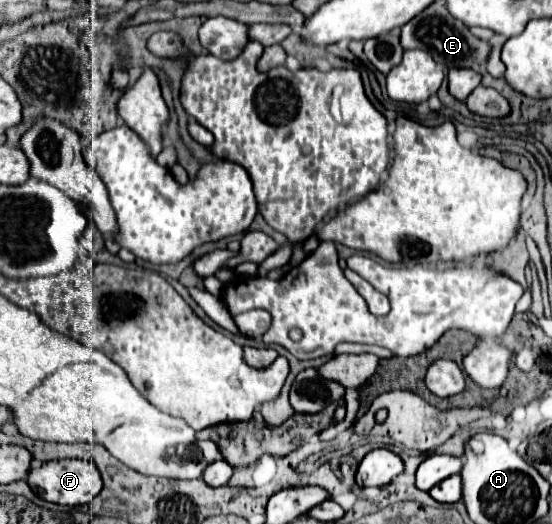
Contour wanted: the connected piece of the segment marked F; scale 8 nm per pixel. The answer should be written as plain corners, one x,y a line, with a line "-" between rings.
81,459
49,461
49,463
33,469
27,483
41,499
45,499
49,503
57,503
57,505
71,505
71,507
93,501
103,489
103,481
101,481
101,475
99,475
99,469
95,467
95,463
87,463

